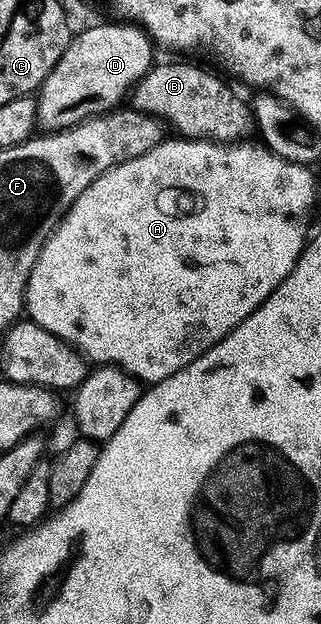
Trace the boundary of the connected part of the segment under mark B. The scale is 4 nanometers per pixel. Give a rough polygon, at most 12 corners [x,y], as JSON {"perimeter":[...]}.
{"perimeter":[[158,61],[132,109],[174,135],[226,144],[255,130],[226,79]]}

